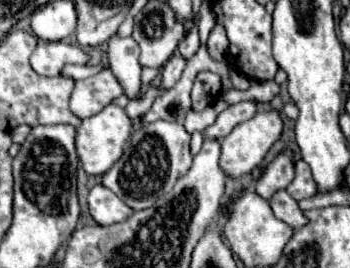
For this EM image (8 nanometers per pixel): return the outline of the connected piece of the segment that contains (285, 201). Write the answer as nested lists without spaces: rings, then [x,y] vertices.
[[[279,190],[271,200],[269,200],[275,216],[283,222],[287,222],[291,228],[301,228],[303,224],[307,224],[307,216],[303,214],[303,210],[299,208],[299,204],[285,192]]]

